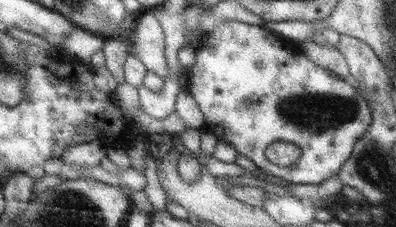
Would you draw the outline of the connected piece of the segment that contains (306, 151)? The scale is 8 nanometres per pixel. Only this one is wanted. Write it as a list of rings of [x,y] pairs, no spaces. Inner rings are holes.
[[[236,20],[216,22],[211,32],[200,38],[194,66],[190,74],[189,93],[196,100],[204,115],[202,129],[213,132],[247,156],[255,169],[270,176],[278,176],[288,183],[320,184],[334,176],[350,156],[354,143],[368,130],[371,123],[369,103],[352,82],[334,77],[332,73],[310,60],[297,43],[277,37],[266,27]],[[282,140],[301,150],[300,158],[290,166],[278,166],[265,155],[265,149]]]

